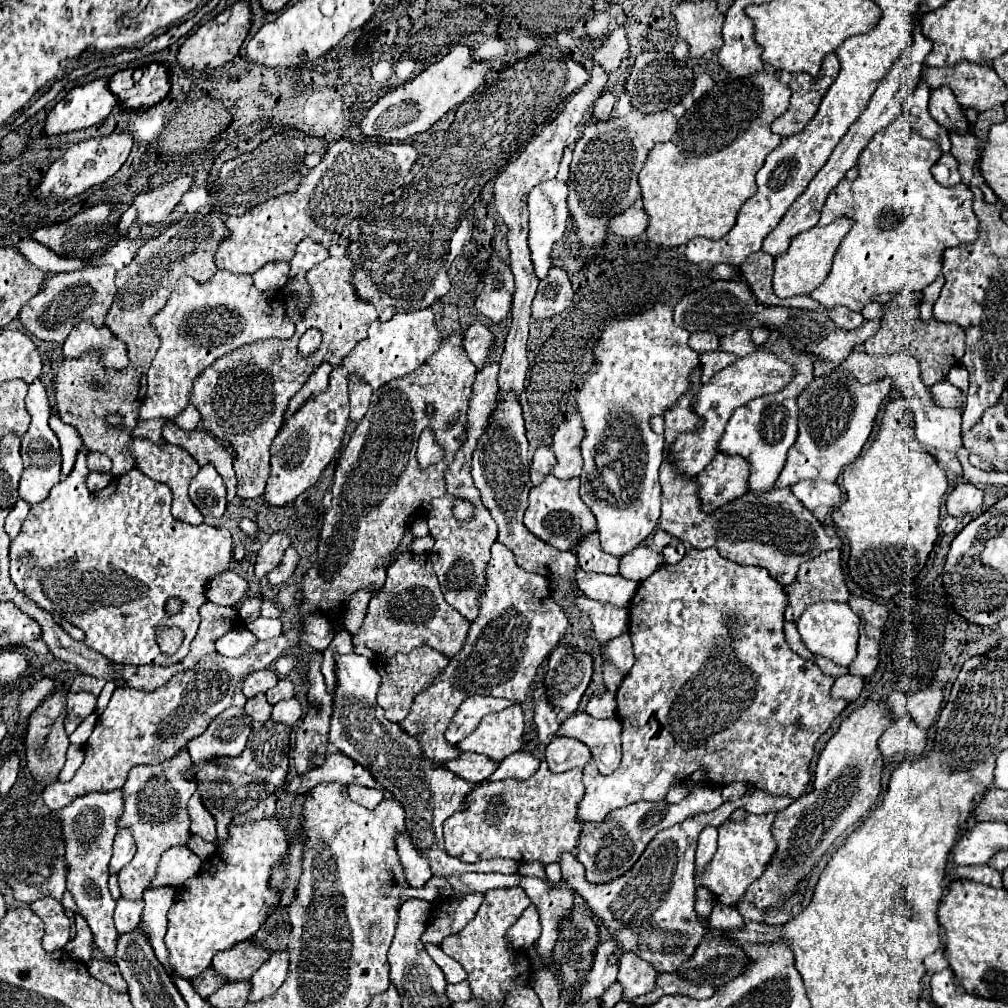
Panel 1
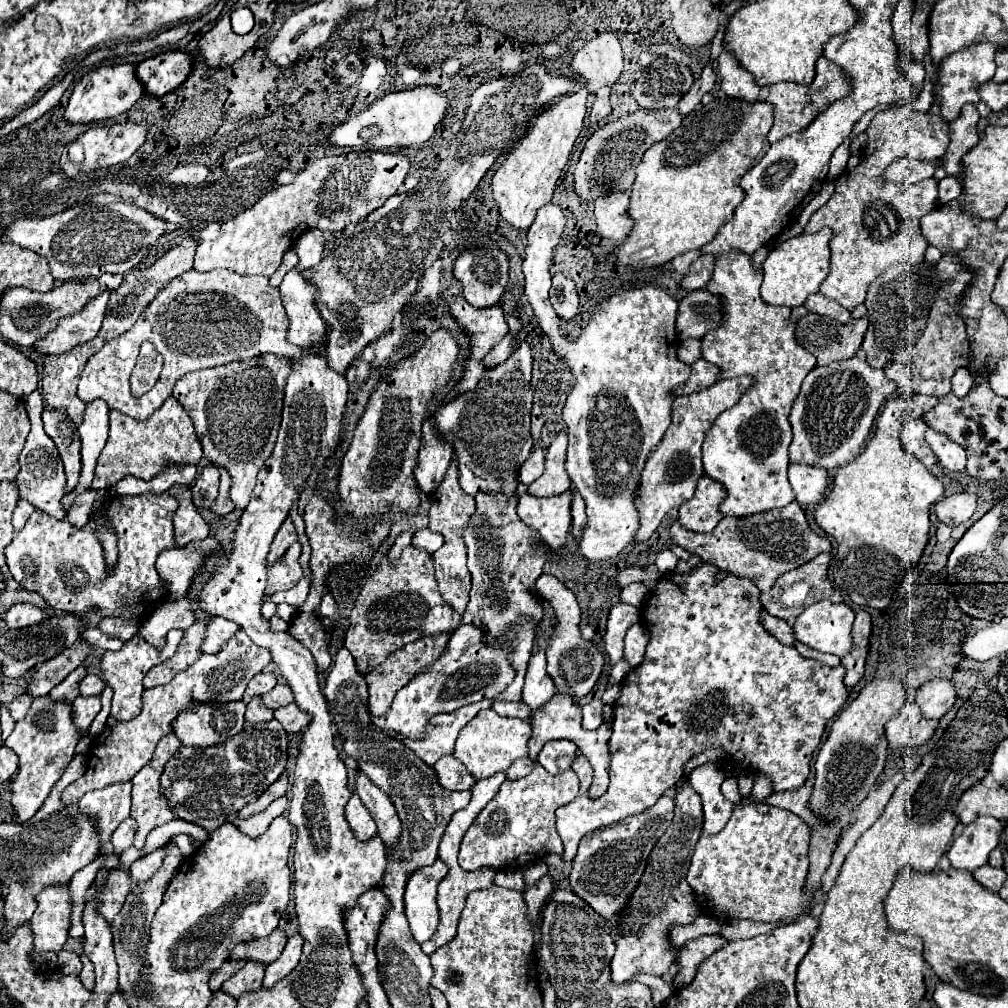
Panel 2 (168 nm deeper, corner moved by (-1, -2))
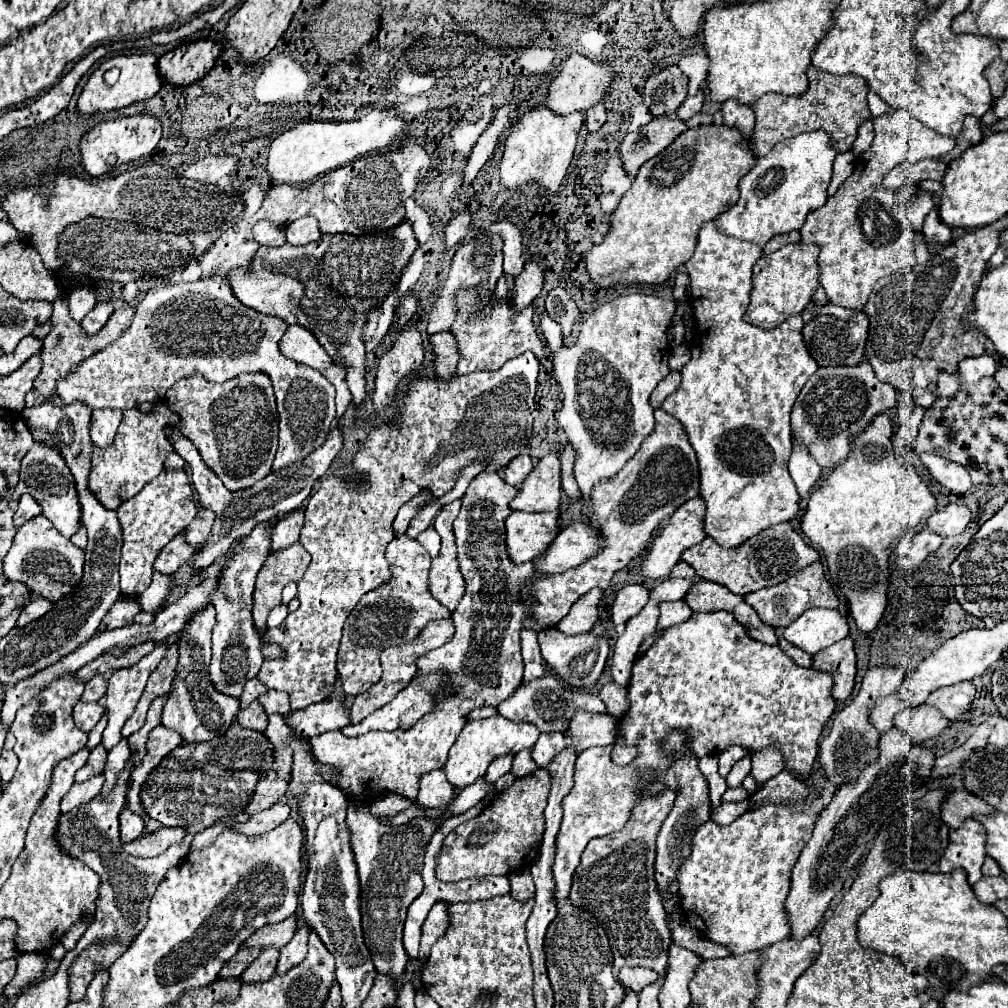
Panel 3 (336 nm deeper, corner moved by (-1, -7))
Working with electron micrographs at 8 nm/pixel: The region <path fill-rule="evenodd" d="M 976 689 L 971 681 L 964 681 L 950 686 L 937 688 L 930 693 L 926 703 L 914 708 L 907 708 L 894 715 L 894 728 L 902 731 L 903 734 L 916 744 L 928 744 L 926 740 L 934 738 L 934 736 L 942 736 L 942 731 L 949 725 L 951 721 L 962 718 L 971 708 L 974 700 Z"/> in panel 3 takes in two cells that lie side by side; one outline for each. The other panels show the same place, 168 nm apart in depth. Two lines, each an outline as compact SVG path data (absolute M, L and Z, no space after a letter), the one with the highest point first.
M971 681L937 688L930 693L926 703L939 710L950 722L962 718L971 708L976 689Z
M924 703L921 706L907 708L894 715L894 728L916 744L928 744L926 740L942 736L942 731L950 721L941 715L939 710Z

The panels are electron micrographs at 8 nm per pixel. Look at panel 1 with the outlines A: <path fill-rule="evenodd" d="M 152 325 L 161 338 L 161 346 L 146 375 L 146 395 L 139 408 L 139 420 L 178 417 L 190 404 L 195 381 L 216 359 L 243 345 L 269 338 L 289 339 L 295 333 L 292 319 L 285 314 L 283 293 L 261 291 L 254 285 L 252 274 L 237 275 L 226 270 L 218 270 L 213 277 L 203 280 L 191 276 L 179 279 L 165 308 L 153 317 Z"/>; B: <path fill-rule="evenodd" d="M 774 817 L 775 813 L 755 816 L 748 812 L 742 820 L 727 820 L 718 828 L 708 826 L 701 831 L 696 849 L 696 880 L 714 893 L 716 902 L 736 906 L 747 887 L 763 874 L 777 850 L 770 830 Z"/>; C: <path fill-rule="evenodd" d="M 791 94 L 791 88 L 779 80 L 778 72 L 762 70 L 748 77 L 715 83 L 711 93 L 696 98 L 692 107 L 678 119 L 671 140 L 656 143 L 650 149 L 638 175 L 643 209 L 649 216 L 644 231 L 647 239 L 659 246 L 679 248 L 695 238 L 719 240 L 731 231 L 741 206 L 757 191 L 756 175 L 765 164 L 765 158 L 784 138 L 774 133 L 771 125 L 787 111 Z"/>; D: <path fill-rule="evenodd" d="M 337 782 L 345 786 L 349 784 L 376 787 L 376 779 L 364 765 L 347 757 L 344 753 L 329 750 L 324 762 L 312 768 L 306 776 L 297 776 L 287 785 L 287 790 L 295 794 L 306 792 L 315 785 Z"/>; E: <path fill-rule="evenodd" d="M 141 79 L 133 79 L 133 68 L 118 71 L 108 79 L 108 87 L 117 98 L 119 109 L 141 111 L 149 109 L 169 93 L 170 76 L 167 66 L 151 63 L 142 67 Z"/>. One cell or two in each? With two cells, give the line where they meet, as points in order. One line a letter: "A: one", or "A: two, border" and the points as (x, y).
A: one
B: two, border (718, 828), (715, 851), (703, 872), (696, 874)
C: one
D: one
E: one

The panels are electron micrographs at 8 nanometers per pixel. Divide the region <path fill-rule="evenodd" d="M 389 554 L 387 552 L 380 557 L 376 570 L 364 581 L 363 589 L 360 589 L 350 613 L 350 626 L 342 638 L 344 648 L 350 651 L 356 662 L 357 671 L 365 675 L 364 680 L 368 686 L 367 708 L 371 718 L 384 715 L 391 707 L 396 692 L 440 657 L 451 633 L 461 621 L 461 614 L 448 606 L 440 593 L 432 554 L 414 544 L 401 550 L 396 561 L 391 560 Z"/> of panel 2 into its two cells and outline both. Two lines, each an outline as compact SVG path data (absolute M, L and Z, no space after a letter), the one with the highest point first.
M414 544L401 550L396 561L389 554L380 557L376 570L364 581L350 613L350 626L342 638L344 648L350 651L362 675L368 675L407 643L439 632L451 634L461 621L461 614L448 606L440 593L432 554Z
M439 632L434 636L423 636L423 638L419 638L416 642L407 643L401 649L393 651L382 664L378 665L368 675L365 675L364 680L366 686L368 686L367 708L371 718L378 718L388 711L396 696L396 692L440 657L442 650L448 644L450 636L449 632Z

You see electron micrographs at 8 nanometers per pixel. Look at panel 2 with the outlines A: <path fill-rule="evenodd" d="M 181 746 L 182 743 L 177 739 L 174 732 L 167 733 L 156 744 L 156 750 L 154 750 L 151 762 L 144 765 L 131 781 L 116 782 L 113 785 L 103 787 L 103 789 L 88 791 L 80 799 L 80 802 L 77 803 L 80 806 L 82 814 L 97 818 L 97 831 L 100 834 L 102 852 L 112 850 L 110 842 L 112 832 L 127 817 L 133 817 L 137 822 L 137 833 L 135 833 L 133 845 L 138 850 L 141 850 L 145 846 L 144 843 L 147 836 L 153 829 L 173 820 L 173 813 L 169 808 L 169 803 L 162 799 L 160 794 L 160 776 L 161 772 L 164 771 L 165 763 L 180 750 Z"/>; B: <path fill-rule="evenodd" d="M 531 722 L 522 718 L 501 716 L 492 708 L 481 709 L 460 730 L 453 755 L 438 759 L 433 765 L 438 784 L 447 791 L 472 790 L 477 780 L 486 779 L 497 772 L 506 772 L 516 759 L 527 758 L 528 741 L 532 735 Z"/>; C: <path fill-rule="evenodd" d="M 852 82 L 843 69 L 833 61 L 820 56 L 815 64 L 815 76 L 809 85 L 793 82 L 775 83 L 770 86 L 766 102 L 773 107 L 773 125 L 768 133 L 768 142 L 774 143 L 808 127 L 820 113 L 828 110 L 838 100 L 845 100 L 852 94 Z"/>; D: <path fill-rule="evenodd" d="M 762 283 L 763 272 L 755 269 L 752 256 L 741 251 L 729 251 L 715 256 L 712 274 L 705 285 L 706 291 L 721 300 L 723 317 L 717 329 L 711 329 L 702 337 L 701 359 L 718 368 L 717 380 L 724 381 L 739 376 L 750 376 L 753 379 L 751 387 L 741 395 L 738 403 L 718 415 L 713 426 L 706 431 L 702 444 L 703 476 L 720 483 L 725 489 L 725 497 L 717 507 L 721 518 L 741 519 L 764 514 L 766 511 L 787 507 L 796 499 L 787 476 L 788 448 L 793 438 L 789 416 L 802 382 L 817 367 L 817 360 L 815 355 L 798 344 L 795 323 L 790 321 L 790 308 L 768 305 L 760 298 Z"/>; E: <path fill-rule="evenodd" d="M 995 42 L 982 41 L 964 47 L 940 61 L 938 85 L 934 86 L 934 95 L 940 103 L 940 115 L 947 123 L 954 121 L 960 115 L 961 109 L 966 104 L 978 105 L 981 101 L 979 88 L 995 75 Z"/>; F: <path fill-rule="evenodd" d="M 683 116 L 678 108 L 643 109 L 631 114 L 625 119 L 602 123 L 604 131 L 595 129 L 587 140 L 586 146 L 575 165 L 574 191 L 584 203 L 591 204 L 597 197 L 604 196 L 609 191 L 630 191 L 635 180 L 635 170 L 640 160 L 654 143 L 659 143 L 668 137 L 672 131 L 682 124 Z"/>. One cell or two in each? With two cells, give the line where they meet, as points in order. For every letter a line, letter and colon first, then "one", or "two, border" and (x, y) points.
A: two, border (131, 781), (130, 799), (131, 816)
B: two, border (452, 755), (463, 767), (476, 780)
C: one
D: one
E: one
F: one

